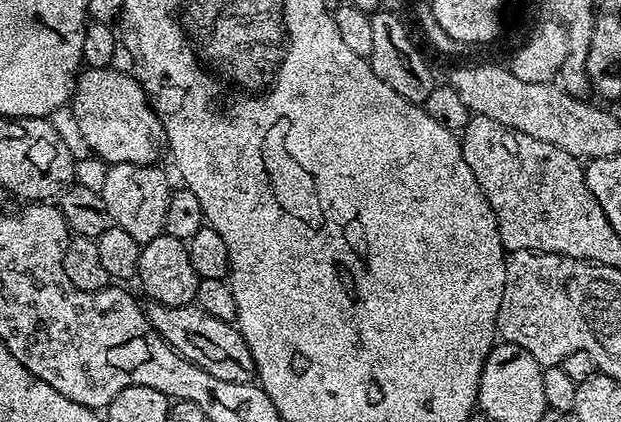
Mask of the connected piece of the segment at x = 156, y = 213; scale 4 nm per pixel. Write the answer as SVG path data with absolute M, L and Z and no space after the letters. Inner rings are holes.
M117 162L108 165L101 191L103 208L107 210L112 223L125 228L125 232L129 232L129 236L141 244L152 242L157 235L164 233L165 212L169 212L173 186L167 183L166 172L159 168L155 164L142 166Z

